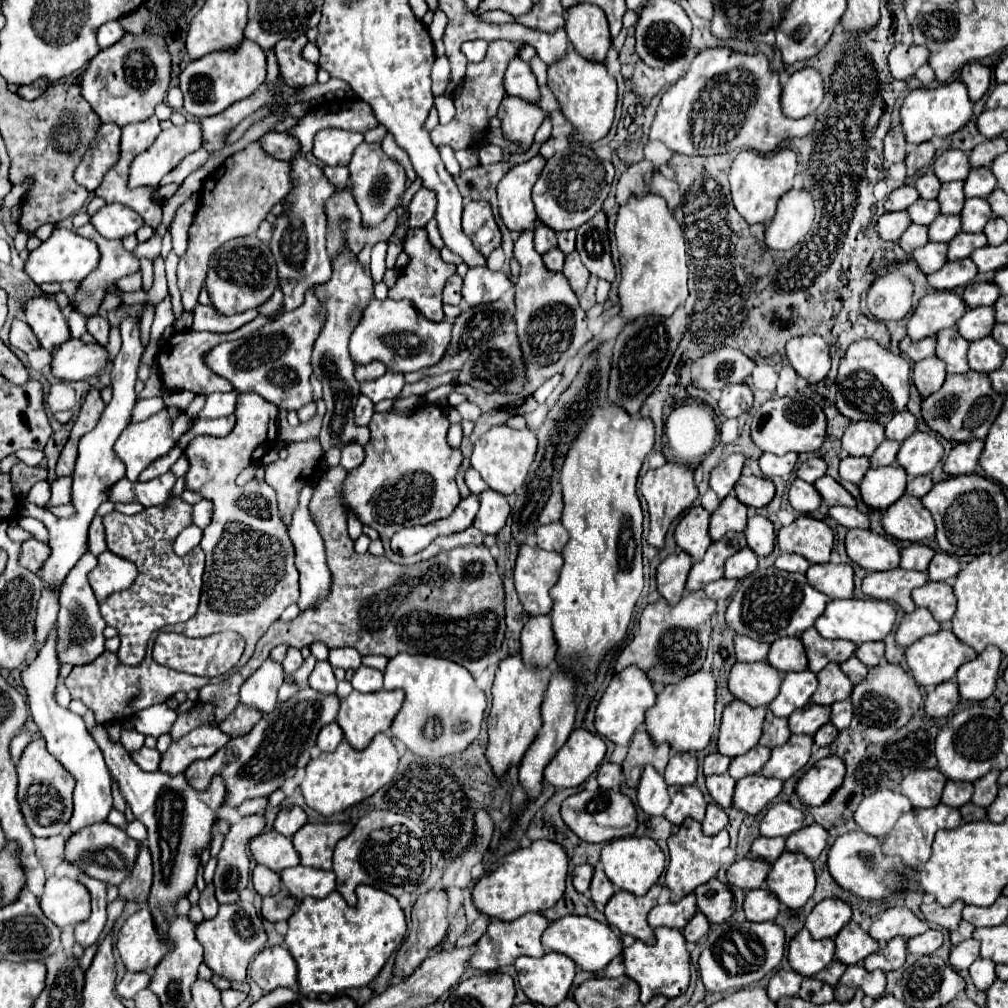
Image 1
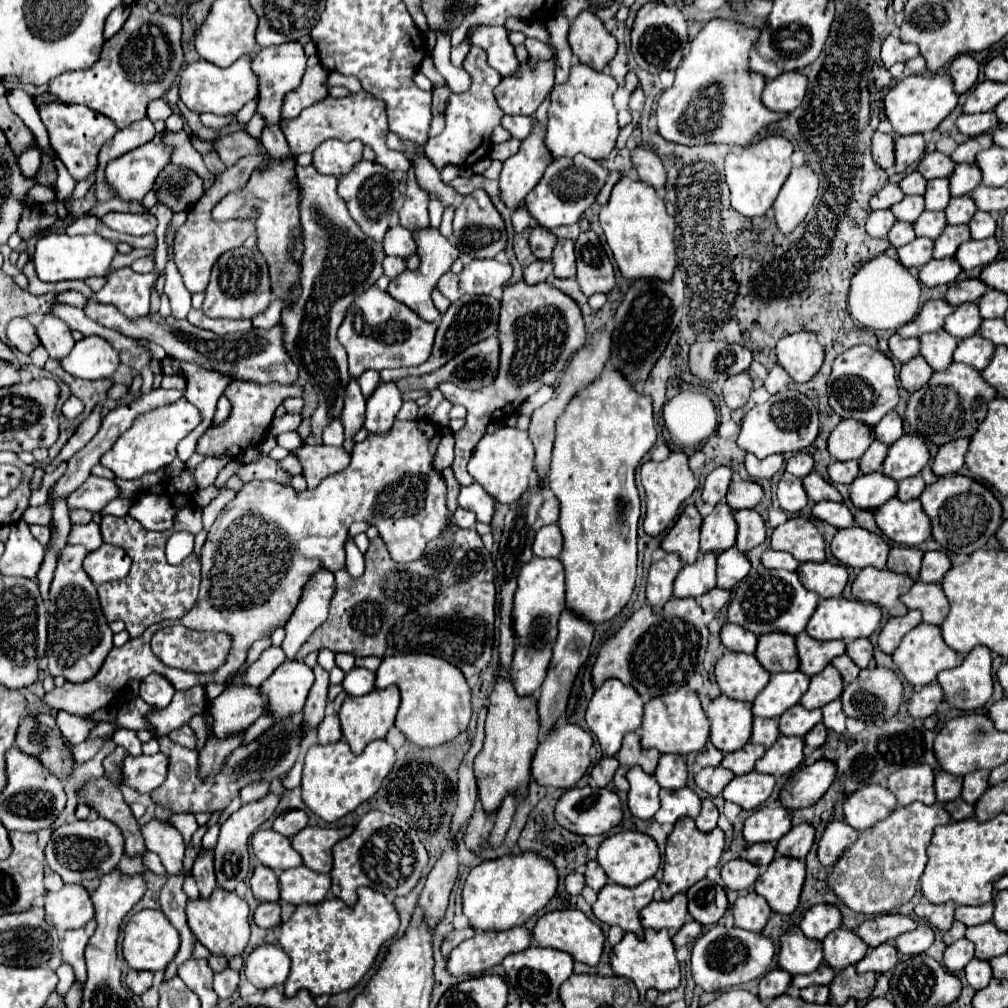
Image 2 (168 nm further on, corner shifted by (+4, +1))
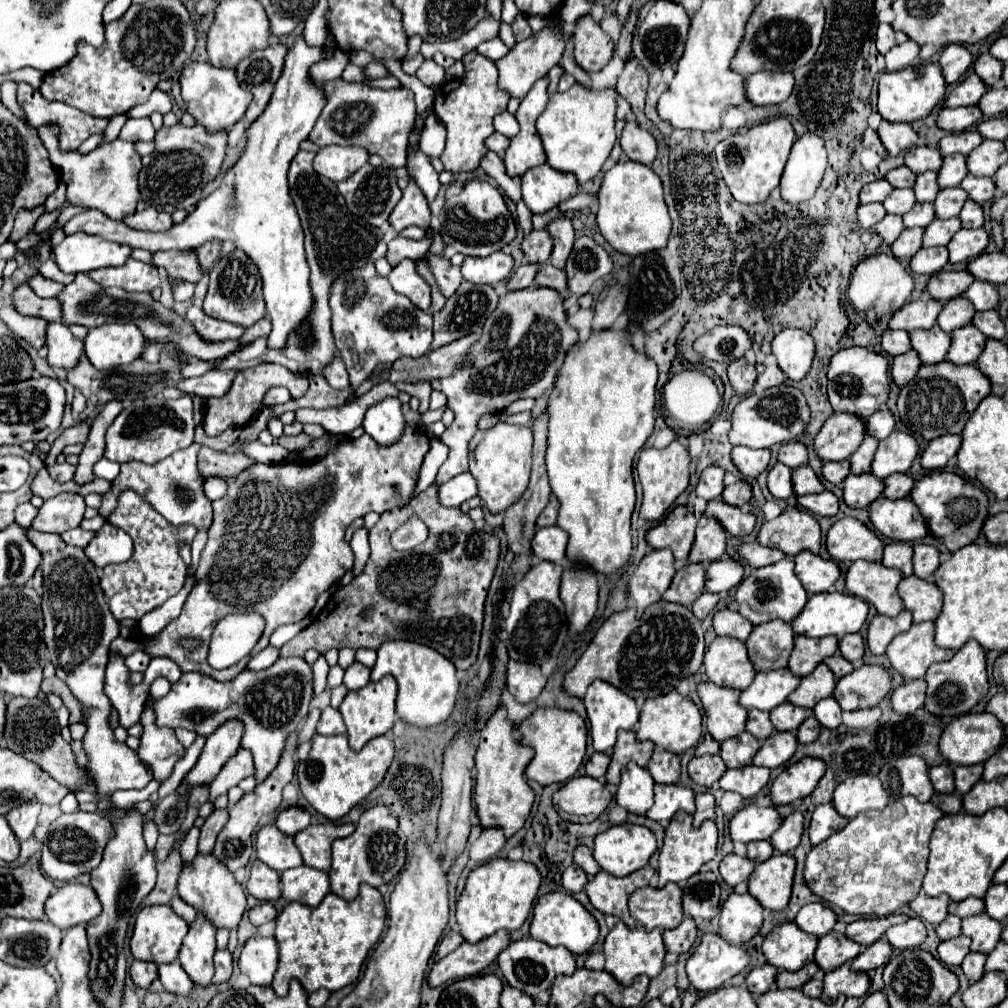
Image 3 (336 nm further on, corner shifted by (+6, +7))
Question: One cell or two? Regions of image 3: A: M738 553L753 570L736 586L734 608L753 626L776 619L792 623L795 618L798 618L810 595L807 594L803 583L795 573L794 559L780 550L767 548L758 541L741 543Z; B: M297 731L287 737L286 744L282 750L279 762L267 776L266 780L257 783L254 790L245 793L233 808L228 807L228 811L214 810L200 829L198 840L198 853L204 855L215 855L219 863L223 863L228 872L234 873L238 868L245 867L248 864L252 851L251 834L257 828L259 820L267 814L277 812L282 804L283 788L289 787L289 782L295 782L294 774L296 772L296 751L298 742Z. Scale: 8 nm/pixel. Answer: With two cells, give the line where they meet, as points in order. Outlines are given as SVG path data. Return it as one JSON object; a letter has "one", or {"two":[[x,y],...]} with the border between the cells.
{"A":{"two":[[787,556],[774,563],[753,569]]},"B":{"two":[[228,811],[227,820],[216,836],[213,854]]}}

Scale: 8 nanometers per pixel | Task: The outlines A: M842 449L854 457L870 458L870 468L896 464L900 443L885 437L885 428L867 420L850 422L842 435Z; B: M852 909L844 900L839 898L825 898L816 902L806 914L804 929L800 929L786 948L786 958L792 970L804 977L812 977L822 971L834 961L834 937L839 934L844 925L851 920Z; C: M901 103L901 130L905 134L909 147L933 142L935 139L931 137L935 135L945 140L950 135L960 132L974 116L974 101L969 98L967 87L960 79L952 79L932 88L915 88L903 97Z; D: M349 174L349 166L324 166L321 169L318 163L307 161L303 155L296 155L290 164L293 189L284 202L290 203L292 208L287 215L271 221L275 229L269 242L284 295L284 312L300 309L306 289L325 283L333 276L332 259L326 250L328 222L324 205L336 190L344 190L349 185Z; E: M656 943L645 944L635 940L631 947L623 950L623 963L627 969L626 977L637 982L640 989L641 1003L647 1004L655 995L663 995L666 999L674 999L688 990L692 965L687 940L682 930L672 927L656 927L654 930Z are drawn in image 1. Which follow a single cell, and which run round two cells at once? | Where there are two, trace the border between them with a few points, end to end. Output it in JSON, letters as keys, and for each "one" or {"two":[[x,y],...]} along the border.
{"A":{"two":[[885,437],[876,447],[870,458]]},"B":{"two":[[804,928],[814,938],[828,937],[833,939]]},"C":"one","D":{"two":[[322,168],[322,171],[335,190]]},"E":"one"}

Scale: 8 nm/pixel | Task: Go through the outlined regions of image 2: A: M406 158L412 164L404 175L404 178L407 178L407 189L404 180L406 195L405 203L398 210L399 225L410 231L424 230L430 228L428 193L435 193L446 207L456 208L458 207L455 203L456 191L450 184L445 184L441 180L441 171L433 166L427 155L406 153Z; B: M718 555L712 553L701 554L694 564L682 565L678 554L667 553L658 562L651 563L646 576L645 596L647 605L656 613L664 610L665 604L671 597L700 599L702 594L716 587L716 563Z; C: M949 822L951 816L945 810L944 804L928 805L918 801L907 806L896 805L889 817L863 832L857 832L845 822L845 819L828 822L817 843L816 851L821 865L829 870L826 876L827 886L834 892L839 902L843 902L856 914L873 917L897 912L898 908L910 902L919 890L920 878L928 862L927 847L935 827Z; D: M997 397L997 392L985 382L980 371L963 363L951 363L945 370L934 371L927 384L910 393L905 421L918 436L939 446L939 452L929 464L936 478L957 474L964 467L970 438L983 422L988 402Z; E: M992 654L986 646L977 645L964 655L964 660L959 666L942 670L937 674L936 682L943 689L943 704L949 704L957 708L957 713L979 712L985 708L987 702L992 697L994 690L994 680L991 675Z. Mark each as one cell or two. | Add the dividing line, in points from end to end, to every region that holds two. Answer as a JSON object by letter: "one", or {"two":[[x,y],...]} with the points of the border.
{"A":{"two":[[412,163],[416,181],[427,193]]},"B":{"two":[[682,565],[674,577],[672,596]]},"C":{"two":[[860,832],[844,851],[829,869]]},"D":{"two":[[969,439],[967,437],[960,437],[947,441],[939,447]]},"E":"one"}

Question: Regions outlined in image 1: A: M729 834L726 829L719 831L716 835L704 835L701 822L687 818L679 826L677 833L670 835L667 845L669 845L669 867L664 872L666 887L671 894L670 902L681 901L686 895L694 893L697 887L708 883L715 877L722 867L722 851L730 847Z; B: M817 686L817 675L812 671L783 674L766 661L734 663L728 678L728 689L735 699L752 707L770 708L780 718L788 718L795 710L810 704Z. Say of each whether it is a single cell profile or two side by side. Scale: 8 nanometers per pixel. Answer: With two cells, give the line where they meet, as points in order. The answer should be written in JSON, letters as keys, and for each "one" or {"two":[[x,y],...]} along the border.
{"A":"one","B":{"two":[[783,674],[779,690],[768,705],[769,707]]}}

